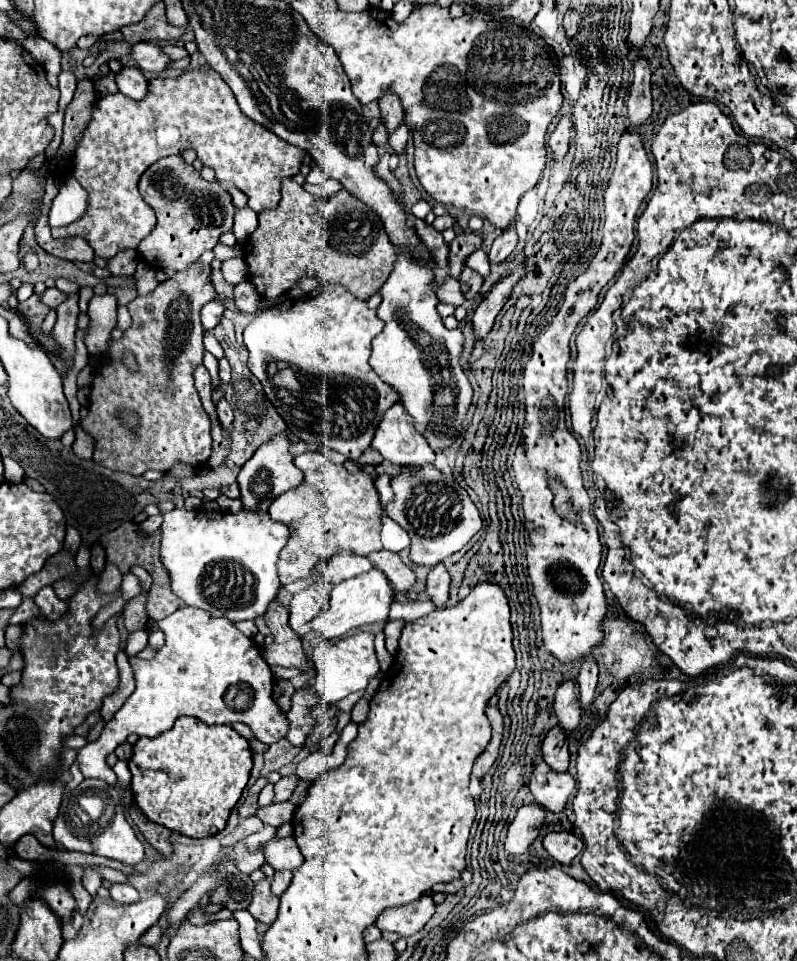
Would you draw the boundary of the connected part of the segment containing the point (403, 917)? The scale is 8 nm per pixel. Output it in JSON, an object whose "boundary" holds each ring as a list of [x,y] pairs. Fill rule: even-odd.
{"boundary":[[[424,895],[422,899],[418,899],[418,903],[408,903],[408,907],[390,907],[386,909],[378,921],[376,927],[380,931],[394,931],[402,937],[410,937],[414,933],[418,933],[434,915],[436,905],[432,901],[432,897]]]}

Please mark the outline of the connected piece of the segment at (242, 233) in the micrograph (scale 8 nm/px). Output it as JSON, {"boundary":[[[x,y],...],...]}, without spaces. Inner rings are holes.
{"boundary":[[[242,207],[236,211],[232,231],[238,241],[246,241],[252,235],[252,231],[256,229],[256,225],[258,225],[258,215],[250,207]]]}

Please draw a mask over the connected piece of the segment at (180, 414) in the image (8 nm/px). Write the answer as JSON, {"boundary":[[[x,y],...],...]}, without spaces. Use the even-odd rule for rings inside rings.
{"boundary":[[[194,261],[188,269],[174,273],[166,281],[158,283],[154,291],[150,291],[148,295],[138,295],[128,305],[128,311],[132,315],[132,327],[124,333],[124,339],[110,343],[108,355],[112,357],[112,361],[98,367],[92,383],[88,415],[82,419],[82,429],[94,439],[94,463],[112,471],[142,475],[148,469],[166,473],[176,461],[184,461],[194,467],[202,467],[208,461],[212,453],[210,417],[204,411],[198,391],[194,387],[194,369],[202,363],[204,357],[204,327],[200,323],[200,309],[216,299],[216,291],[210,283],[210,271],[210,265]],[[124,351],[132,351],[136,355],[138,373],[128,371],[126,365],[120,363]],[[124,409],[134,411],[140,417],[140,425],[134,433],[122,427],[118,419],[118,413]]]}

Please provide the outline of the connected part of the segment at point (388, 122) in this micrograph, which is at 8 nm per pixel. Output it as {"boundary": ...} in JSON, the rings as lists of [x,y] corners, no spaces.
{"boundary":[[[386,93],[382,99],[380,99],[380,109],[382,109],[382,123],[390,133],[394,133],[400,123],[404,121],[404,111],[402,111],[402,105],[400,105],[400,99],[394,95],[394,93]]]}

